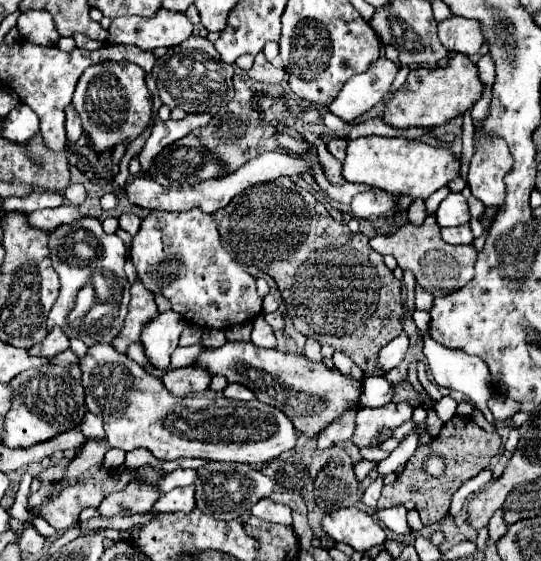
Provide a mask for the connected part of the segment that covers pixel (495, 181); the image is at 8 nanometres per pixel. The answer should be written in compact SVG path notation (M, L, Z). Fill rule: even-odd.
M492 140L486 146L474 150L470 172L468 172L468 186L472 196L484 202L484 206L500 208L504 202L504 176L512 166L510 152L502 140Z

